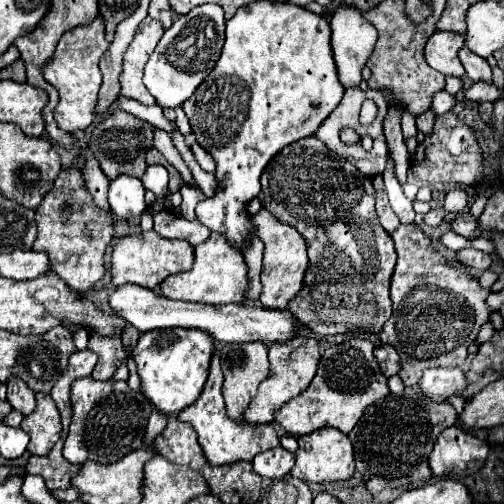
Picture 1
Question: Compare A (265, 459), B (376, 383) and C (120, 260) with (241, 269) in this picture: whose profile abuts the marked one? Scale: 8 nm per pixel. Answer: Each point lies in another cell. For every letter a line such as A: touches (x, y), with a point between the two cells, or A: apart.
A: apart
B: apart
C: touches (180, 271)

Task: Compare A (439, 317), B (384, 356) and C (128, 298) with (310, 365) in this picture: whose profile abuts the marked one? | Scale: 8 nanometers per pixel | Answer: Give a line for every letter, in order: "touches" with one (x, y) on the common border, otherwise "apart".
A: apart
B: apart
C: touches (283, 342)

